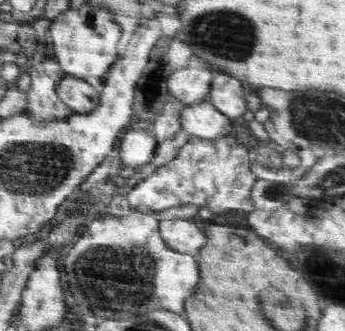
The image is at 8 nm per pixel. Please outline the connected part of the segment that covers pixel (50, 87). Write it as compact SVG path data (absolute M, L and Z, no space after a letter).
M52 53L39 64L31 65L28 71L32 83L27 91L28 115L35 121L65 121L76 114L59 96L58 87L67 76L67 70Z

